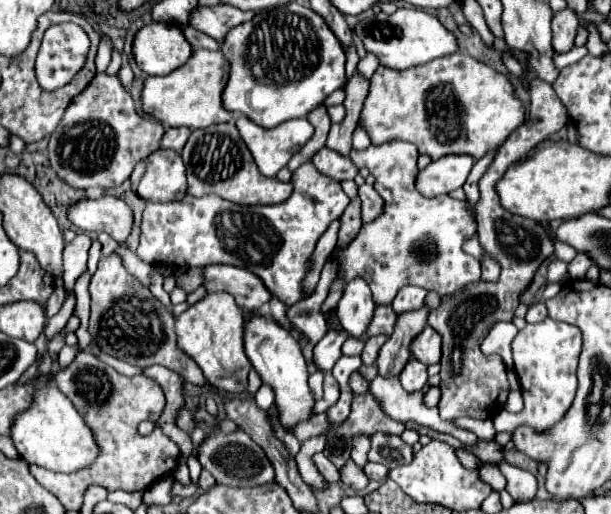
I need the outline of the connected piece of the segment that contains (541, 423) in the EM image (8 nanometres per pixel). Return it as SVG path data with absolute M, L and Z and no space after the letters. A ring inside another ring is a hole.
M547 317L543 323L525 325L525 329L521 329L513 339L511 347L525 407L521 413L501 411L499 415L495 415L493 425L497 431L515 431L521 425L531 425L537 431L545 431L563 417L575 397L575 369L581 351L581 331L575 325Z

